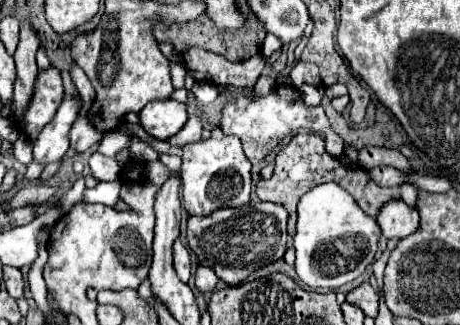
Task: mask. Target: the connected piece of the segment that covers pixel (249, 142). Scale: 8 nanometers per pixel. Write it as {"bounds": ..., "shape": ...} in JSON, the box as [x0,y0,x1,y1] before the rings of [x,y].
{"bounds":[220,87,344,163],"shape":[[[276,87],[274,91],[270,91],[270,95],[266,95],[262,99],[254,99],[252,95],[248,95],[248,97],[238,95],[232,103],[228,103],[224,107],[220,129],[226,135],[236,135],[242,141],[244,153],[252,163],[258,163],[262,157],[266,157],[266,153],[270,149],[274,149],[286,135],[292,135],[296,129],[323,132],[326,136],[326,151],[333,157],[339,157],[344,150],[344,142],[332,130],[324,109],[322,107],[314,107],[314,109],[304,107],[300,91],[296,87]]]}

